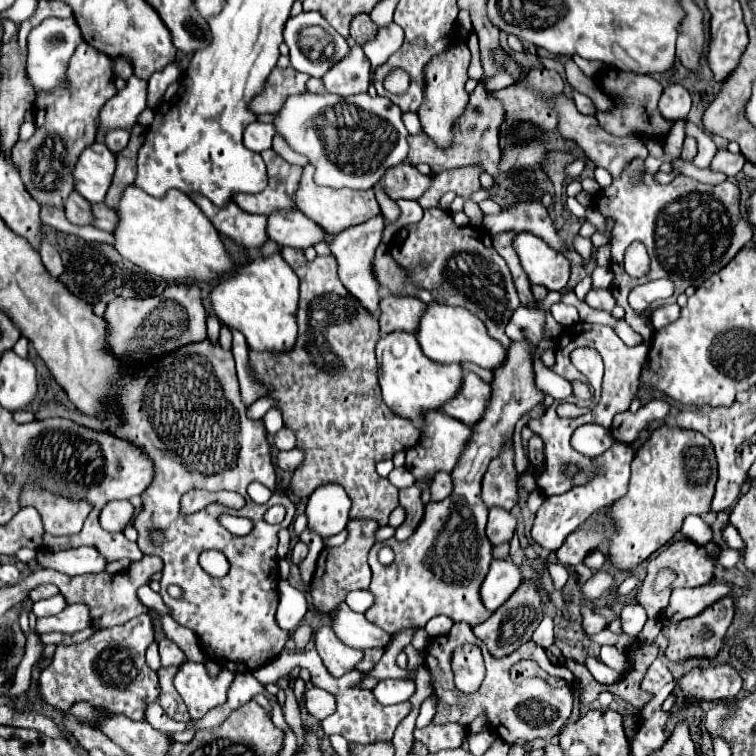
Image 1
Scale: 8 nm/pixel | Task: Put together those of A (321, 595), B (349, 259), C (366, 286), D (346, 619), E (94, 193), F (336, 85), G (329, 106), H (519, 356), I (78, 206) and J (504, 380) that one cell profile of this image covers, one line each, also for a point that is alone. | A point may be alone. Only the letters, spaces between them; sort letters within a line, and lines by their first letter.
A
B C
D
E
F
G
H J
I

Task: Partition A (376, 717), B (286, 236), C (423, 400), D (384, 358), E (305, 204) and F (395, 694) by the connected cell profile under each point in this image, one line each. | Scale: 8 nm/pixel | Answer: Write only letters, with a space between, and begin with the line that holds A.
A
B
C D
E
F

